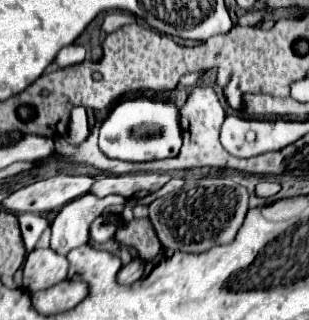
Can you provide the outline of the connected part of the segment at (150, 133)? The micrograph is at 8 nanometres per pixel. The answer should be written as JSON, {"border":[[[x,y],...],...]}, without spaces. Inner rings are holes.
{"border":[[[145,97],[121,101],[99,129],[99,147],[107,157],[121,161],[157,161],[177,157],[181,149],[181,127],[175,105]],[[121,155],[129,157],[123,159]]]}

